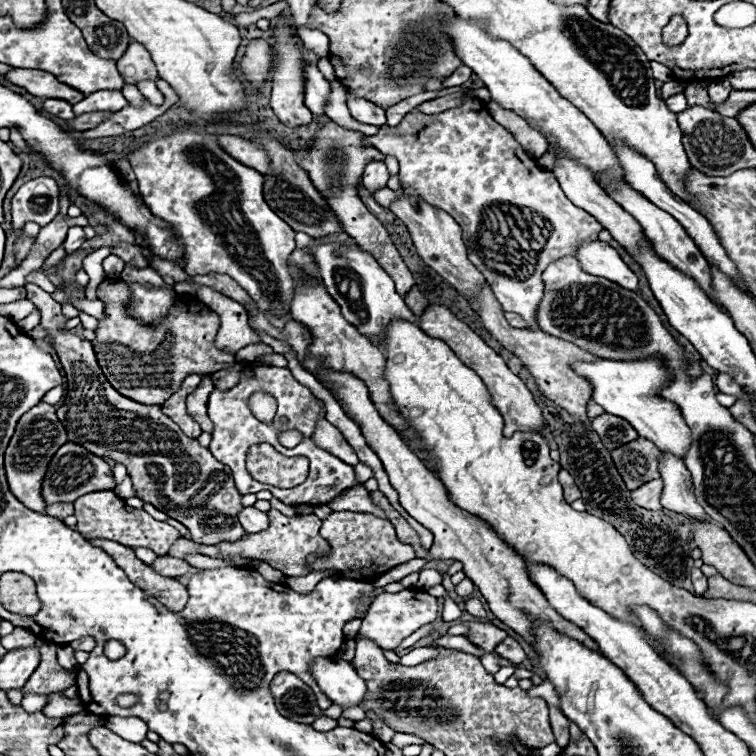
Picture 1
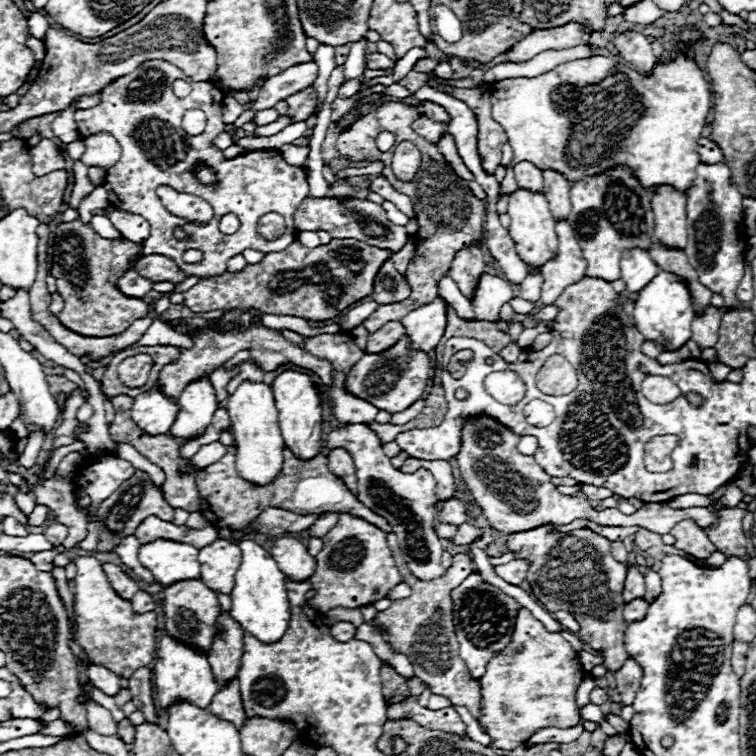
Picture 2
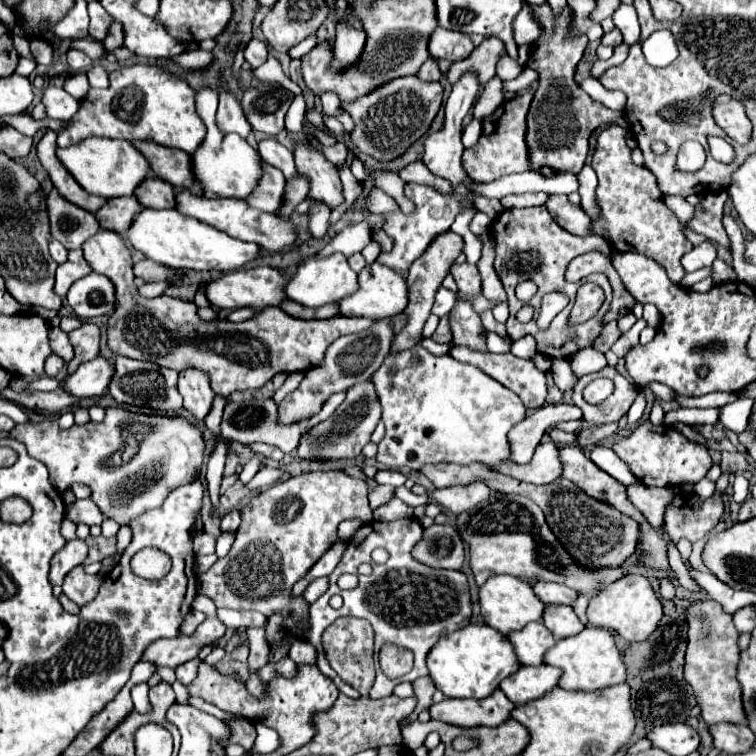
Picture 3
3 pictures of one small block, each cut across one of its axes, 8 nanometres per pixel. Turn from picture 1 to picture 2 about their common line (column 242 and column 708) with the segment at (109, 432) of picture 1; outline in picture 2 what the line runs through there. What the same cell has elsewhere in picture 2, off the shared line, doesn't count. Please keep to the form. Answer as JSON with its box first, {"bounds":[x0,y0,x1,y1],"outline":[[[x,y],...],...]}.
{"bounds":[706,508,748,560],"outline":[[[742,508],[722,510],[720,524],[716,528],[706,528],[706,534],[722,554],[748,560],[748,550],[746,550],[748,540],[742,532],[742,518],[744,518]]]}

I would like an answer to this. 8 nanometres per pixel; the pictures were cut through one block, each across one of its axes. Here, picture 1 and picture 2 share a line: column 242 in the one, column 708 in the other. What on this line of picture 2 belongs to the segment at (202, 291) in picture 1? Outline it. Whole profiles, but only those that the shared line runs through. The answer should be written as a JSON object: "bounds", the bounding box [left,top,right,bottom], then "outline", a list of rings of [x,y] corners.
{"bounds":[692,306,726,348],"outline":[[[708,306],[700,318],[694,318],[692,326],[692,340],[700,344],[700,348],[712,348],[718,340],[718,326],[720,326],[720,316],[726,312],[726,308],[716,310]]]}

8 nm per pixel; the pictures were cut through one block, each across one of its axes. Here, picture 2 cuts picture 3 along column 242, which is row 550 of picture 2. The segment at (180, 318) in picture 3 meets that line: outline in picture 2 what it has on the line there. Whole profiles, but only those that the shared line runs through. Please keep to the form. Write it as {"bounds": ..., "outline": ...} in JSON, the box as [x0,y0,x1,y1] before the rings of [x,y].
{"bounds":[308,514,402,612],"outline":[[[340,514],[338,524],[322,538],[324,548],[316,556],[316,574],[312,576],[312,590],[316,592],[308,604],[318,612],[332,608],[360,608],[382,600],[388,592],[402,582],[394,564],[392,552],[386,544],[386,532],[358,516]]]}

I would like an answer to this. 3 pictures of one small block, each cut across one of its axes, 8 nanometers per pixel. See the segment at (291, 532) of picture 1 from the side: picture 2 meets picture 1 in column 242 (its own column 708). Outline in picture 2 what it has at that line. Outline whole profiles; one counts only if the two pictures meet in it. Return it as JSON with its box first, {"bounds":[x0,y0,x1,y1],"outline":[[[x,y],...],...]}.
{"bounds":[670,520,716,558],"outline":[[[682,520],[678,522],[670,534],[676,538],[676,548],[684,550],[696,558],[708,558],[712,552],[716,552],[714,544],[708,540],[706,532],[702,528],[698,528],[692,520]]]}

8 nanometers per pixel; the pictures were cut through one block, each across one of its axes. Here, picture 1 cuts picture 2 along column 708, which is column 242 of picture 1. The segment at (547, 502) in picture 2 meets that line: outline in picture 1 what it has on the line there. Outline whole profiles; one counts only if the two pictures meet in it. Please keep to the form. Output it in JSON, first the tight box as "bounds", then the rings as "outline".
{"bounds":[238,508,268,532],"outline":[[[244,508],[238,520],[246,528],[246,532],[262,532],[264,528],[268,528],[268,516],[256,508]]]}

